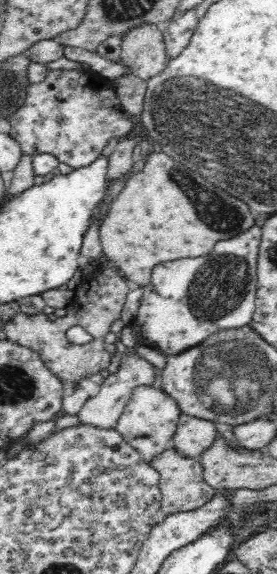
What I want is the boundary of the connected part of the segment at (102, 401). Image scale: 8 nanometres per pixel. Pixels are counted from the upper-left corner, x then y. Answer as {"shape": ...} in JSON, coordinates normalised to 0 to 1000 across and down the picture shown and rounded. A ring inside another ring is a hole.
{"shape":[[[444,620],[426,645],[375,660],[365,681],[343,692],[321,692],[278,720],[285,739],[365,747],[419,747],[448,709],[477,695],[477,683],[505,672],[556,672],[563,641],[531,627],[480,620]]]}

